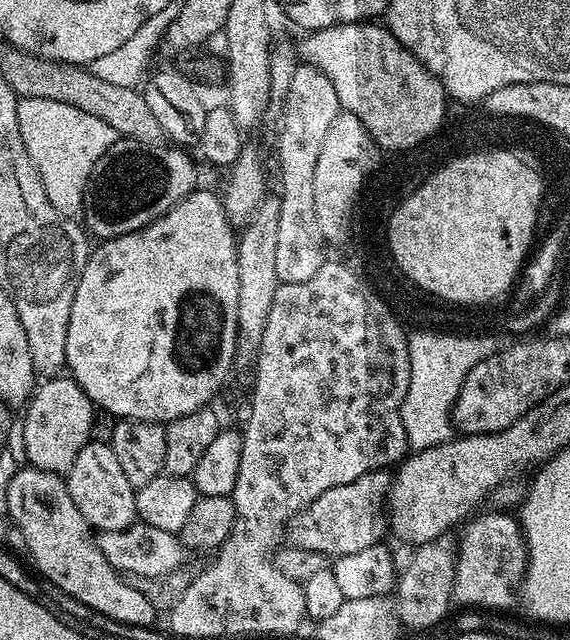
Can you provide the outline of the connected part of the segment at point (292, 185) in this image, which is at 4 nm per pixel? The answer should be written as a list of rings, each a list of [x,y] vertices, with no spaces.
[[[306,64],[296,65],[293,80],[289,80],[289,92],[281,99],[283,106],[283,123],[279,126],[279,178],[283,181],[281,191],[281,224],[277,228],[277,276],[280,283],[297,284],[309,280],[317,268],[325,261],[325,243],[321,228],[317,224],[317,212],[313,208],[313,172],[317,172],[317,156],[321,156],[321,144],[329,132],[329,124],[341,112],[337,91],[329,76],[317,68]]]

